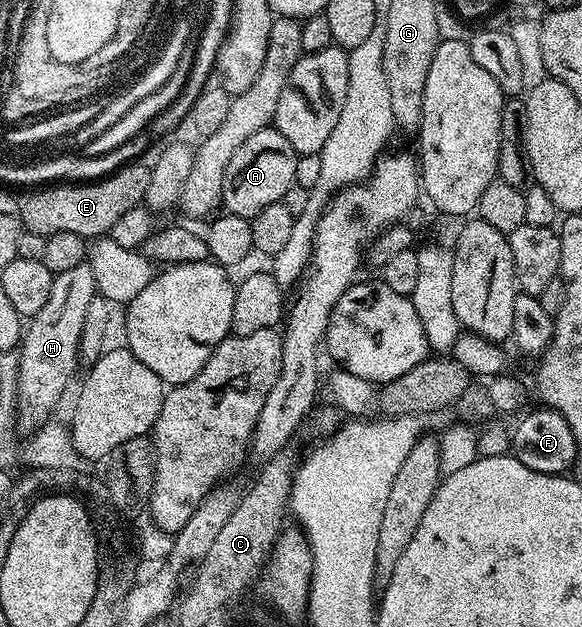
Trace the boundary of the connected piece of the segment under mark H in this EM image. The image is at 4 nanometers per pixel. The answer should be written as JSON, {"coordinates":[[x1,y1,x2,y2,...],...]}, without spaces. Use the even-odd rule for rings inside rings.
{"coordinates":[[82,262,53,278,46,305,27,320,18,348,20,364,16,378,18,415,23,422,25,419,36,425,46,417,44,415,49,416,65,388,66,379,77,374,76,363,81,362,79,337,85,324,86,309,96,294,94,273,87,262]]}

